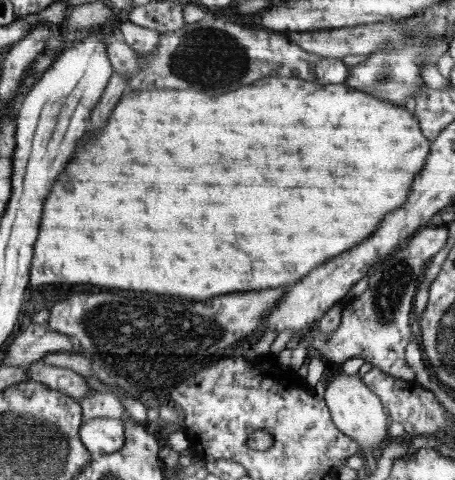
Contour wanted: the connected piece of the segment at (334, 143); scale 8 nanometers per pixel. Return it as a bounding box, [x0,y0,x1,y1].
[31,79,431,299]

